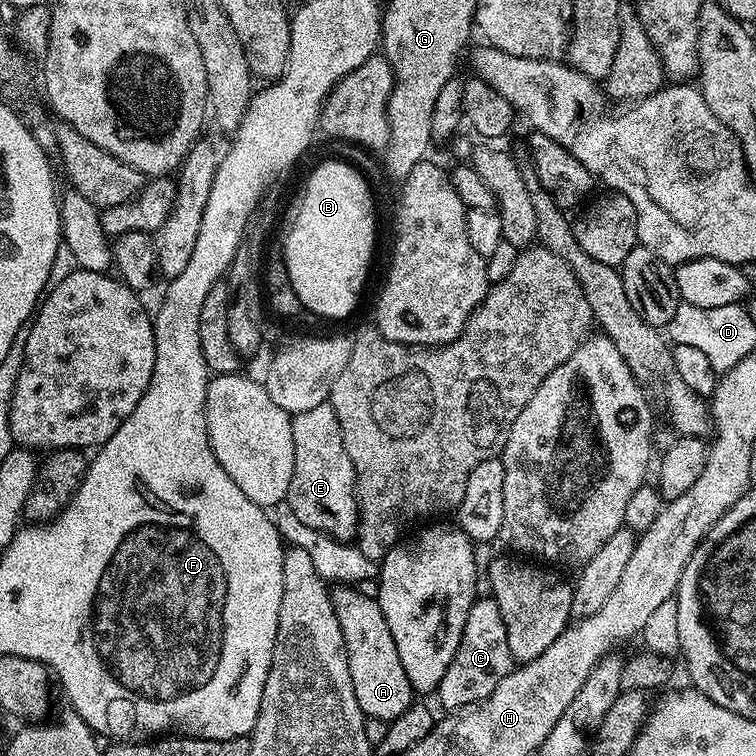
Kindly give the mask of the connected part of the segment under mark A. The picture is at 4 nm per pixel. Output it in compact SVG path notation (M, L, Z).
M336 586L331 589L331 594L338 626L342 626L350 682L354 682L358 706L367 718L389 722L398 719L414 703L414 693L406 670L402 670L398 646L394 646L394 634L390 634L390 626L386 626L386 614L382 614L379 599L366 598L356 586Z

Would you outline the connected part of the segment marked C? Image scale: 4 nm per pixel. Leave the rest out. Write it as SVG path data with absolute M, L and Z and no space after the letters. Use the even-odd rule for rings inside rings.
M491 598L473 600L470 614L466 614L466 626L462 630L458 650L450 666L446 666L446 674L442 674L438 689L441 706L444 710L470 706L494 694L494 686L511 674L513 667L510 641L506 638L506 622L502 622L502 610L498 610L498 602Z

